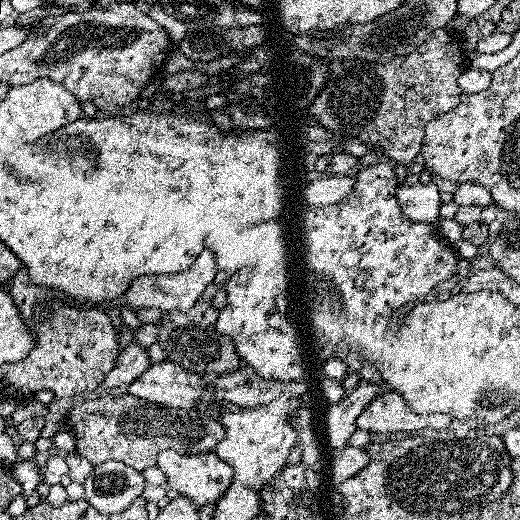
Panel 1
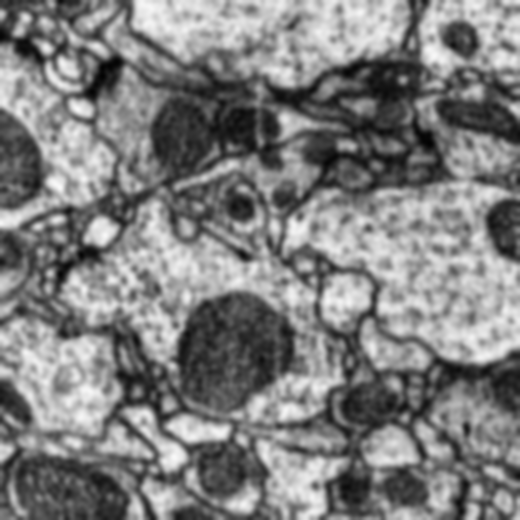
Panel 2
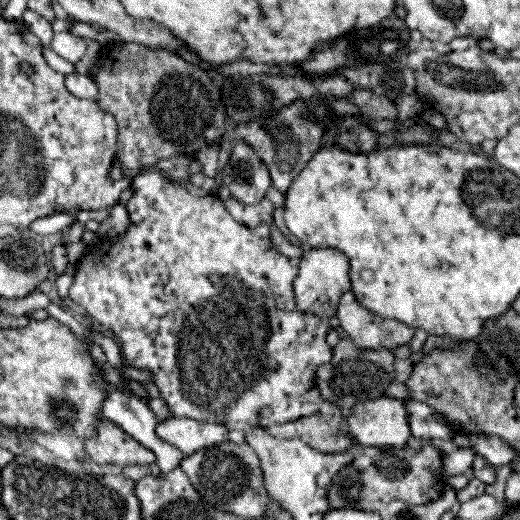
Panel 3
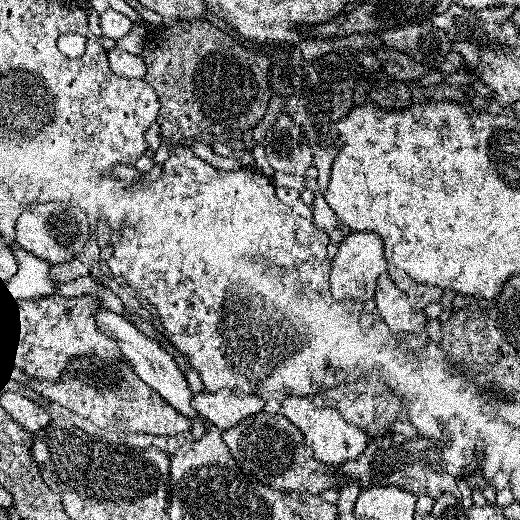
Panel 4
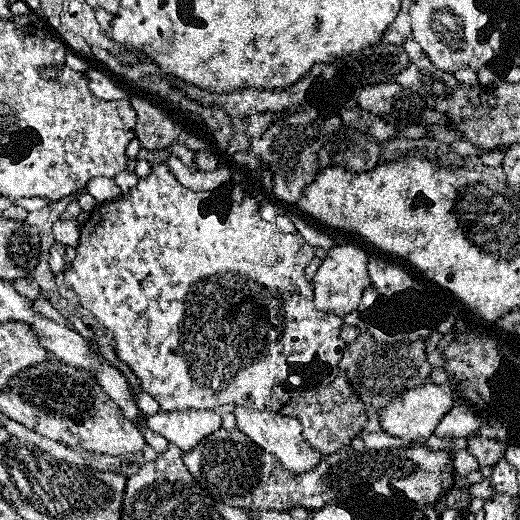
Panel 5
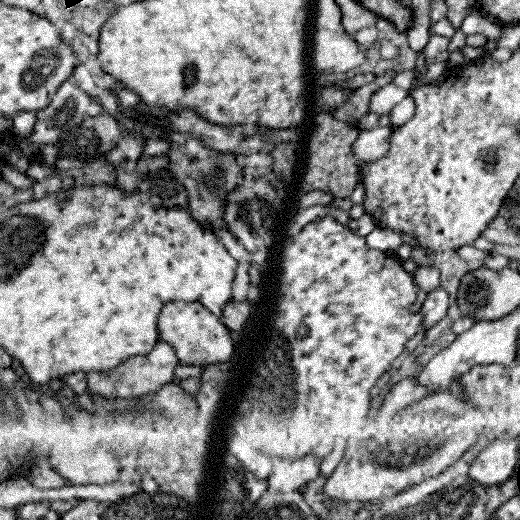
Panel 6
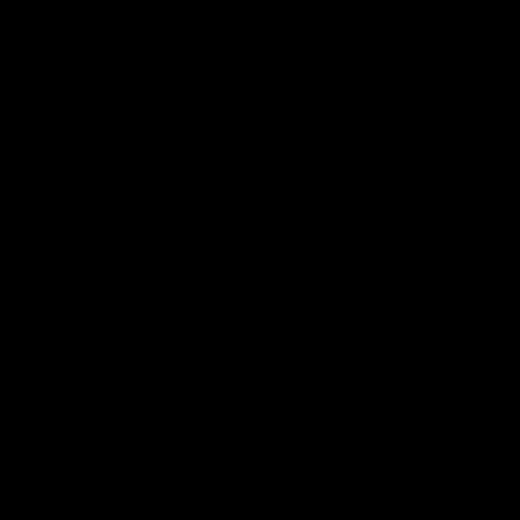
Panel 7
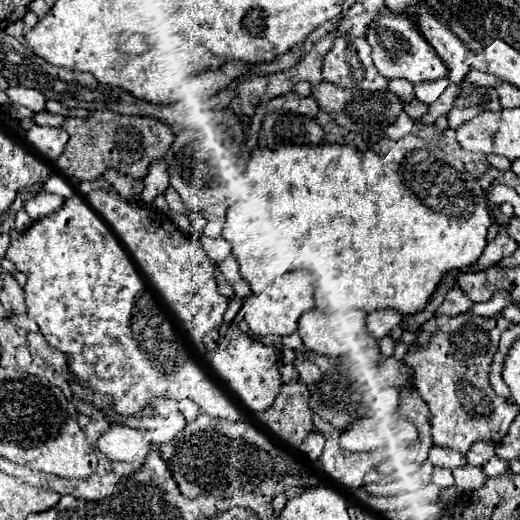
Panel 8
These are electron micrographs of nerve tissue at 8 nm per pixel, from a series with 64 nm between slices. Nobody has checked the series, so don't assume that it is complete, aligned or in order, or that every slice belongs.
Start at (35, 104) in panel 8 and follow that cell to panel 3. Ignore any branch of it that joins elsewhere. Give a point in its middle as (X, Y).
(72, 48)

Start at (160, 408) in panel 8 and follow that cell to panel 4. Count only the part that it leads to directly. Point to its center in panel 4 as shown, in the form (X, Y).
(332, 441)

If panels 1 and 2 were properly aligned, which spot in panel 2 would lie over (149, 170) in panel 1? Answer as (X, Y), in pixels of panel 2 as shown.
(446, 232)

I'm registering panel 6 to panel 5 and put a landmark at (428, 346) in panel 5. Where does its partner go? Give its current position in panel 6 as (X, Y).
(101, 406)

